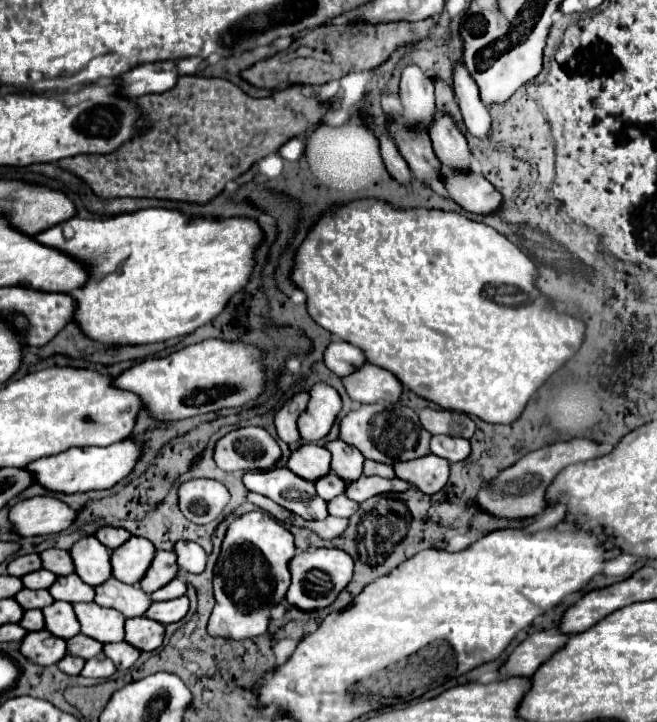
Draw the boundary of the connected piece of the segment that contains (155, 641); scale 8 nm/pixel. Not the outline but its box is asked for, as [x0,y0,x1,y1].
[126,616,164,650]

